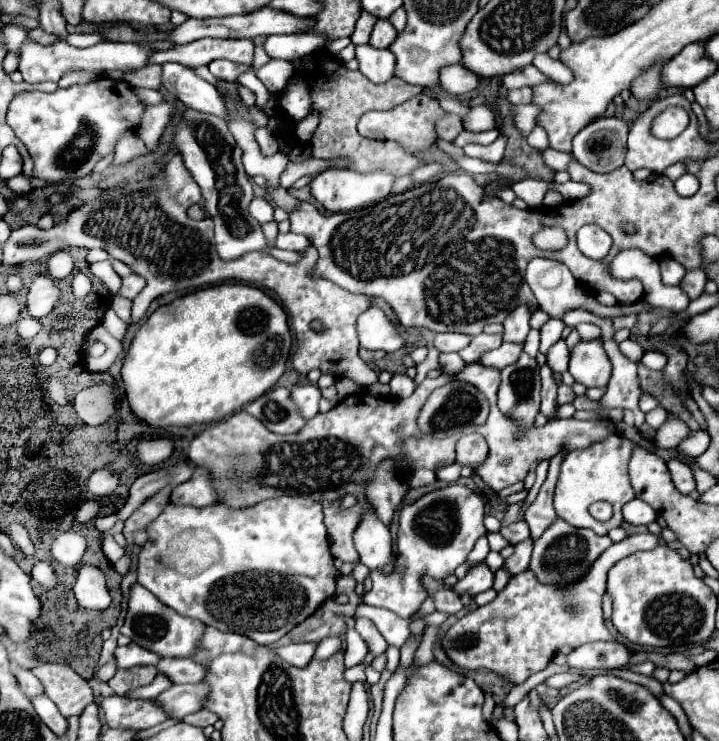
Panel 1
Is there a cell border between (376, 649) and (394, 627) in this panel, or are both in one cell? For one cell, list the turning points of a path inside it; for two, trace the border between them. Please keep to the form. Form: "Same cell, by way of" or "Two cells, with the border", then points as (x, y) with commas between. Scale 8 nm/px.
Two cells, with the border (356, 619), (365, 618), (369, 621), (372, 621), (373, 625), (376, 626), (378, 632), (382, 634), (384, 640), (389, 644), (389, 646)

